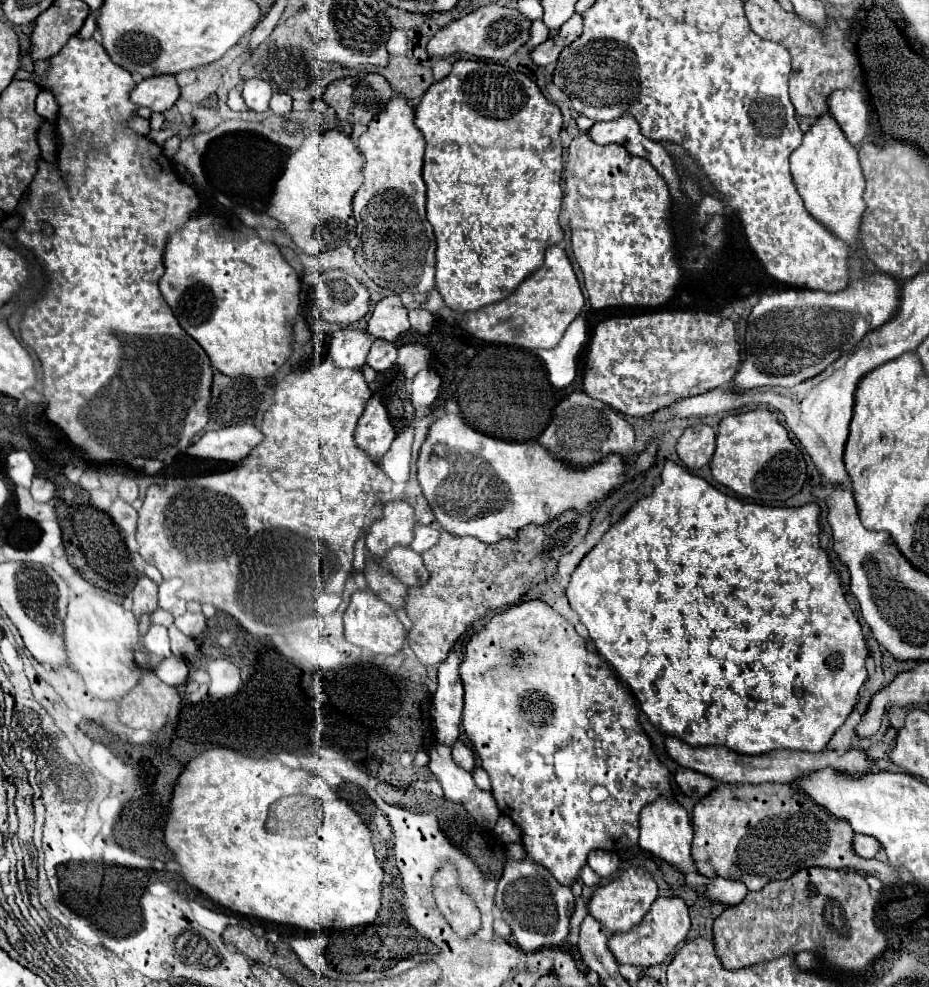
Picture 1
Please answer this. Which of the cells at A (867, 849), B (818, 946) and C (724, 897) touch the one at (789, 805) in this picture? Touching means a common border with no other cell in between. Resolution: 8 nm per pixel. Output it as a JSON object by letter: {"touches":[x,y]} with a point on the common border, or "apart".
{"A":{"touches":[856,852]},"B":{"touches":[803,869]},"C":{"touches":[730,879]}}

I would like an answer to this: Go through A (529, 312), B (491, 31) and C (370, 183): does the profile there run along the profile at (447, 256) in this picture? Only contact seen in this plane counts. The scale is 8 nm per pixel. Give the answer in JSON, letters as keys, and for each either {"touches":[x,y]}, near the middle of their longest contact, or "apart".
{"A":{"touches":[515,289]},"B":{"touches":[487,61]},"C":{"touches":[425,194]}}

